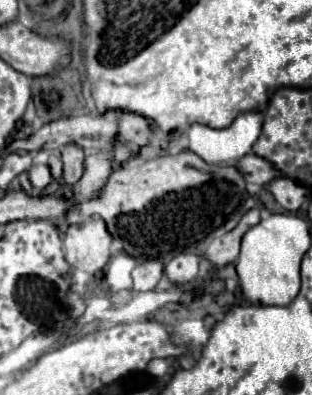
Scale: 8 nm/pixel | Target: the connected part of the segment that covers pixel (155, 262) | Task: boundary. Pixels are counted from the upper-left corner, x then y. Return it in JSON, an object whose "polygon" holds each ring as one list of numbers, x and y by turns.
{"polygon":[[149,259,141,265,137,265,133,269,133,281,135,281,135,289,139,291,151,291,157,287,157,283,163,277,163,261,159,259]]}

